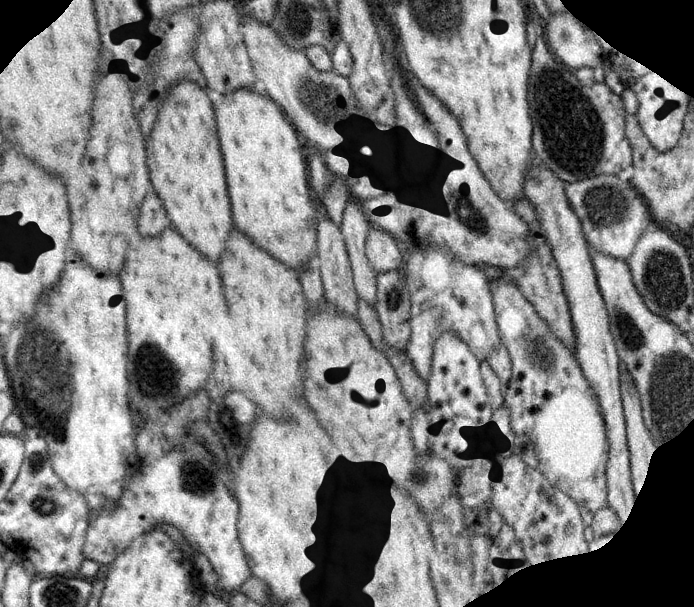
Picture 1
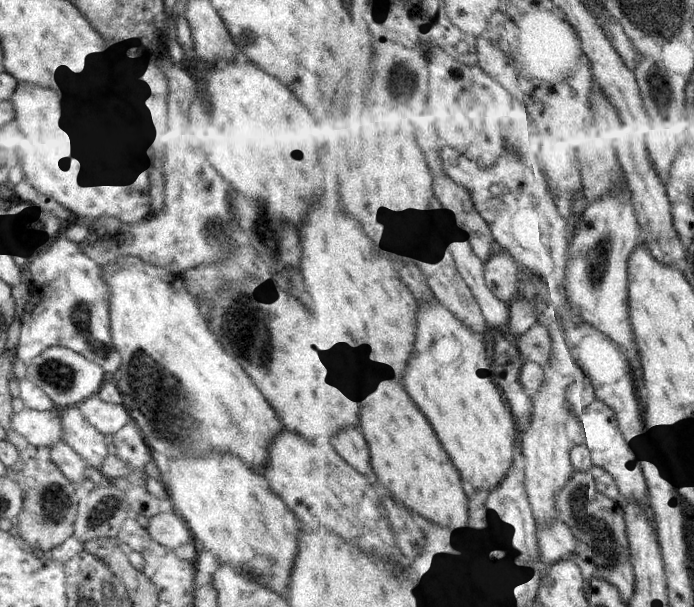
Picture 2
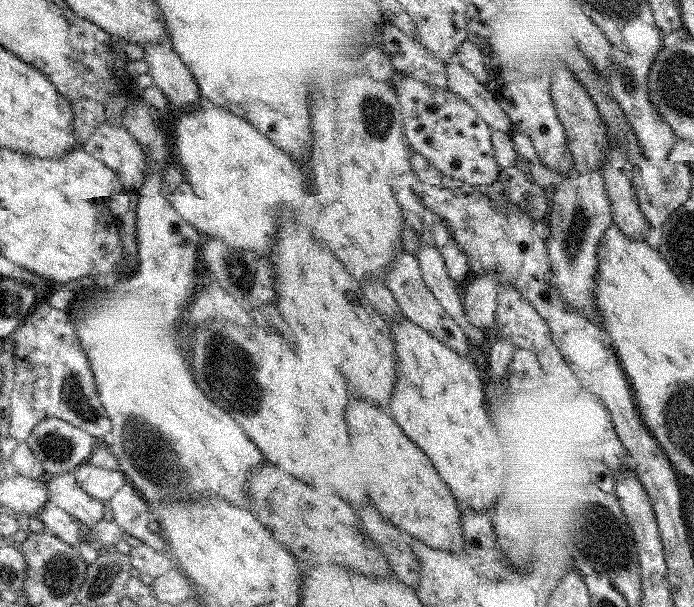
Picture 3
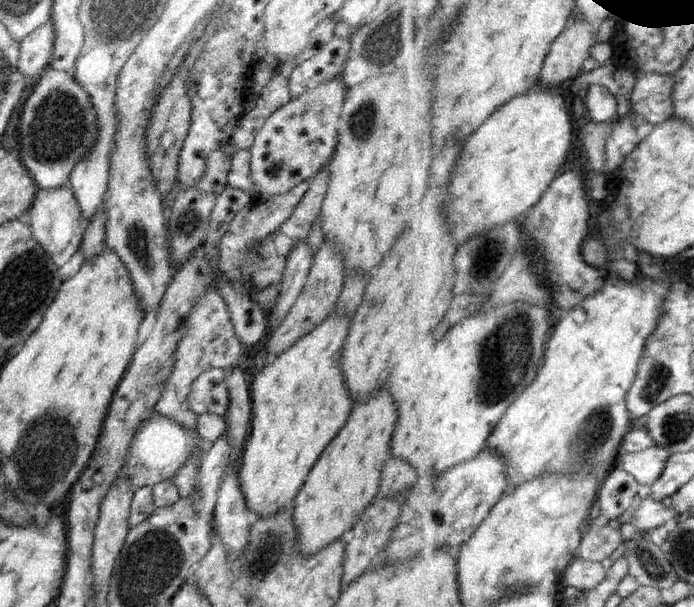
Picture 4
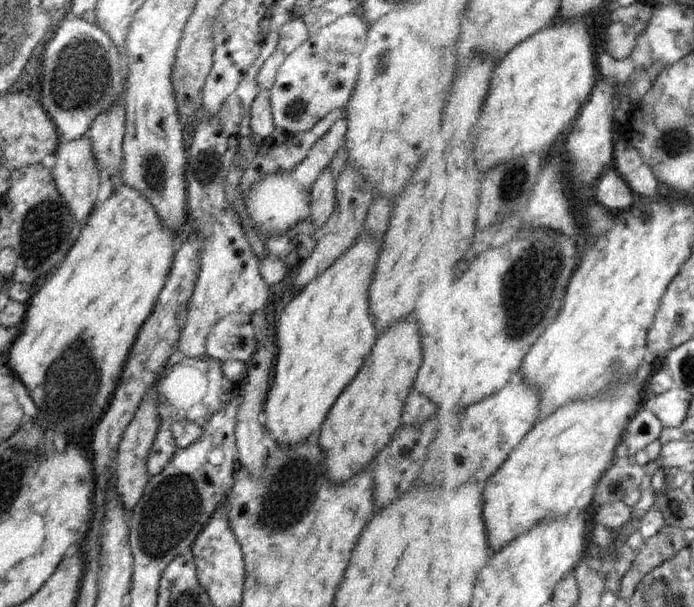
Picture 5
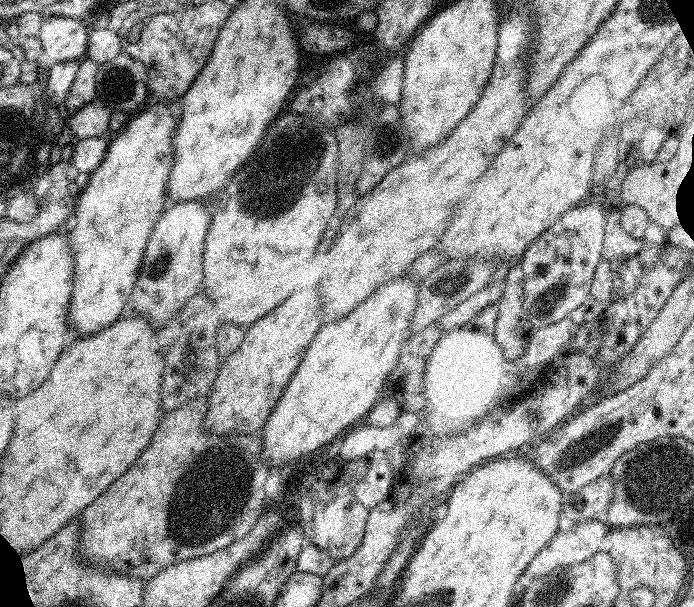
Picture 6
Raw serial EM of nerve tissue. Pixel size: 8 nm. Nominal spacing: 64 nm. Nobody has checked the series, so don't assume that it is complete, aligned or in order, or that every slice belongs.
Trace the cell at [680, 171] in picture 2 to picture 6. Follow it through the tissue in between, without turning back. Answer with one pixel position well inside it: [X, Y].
[581, 541]

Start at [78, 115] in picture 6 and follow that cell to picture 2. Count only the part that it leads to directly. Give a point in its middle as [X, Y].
[104, 419]

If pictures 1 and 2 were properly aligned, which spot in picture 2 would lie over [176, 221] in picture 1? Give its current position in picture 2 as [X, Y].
[366, 438]

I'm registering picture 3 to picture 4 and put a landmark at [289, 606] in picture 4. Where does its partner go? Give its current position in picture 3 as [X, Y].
[466, 591]

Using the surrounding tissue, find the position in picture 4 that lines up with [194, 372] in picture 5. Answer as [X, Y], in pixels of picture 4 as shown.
[172, 429]

